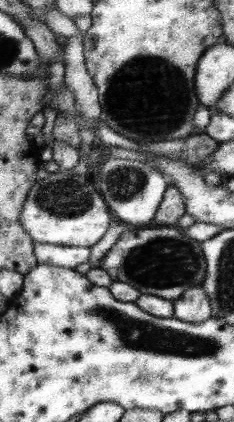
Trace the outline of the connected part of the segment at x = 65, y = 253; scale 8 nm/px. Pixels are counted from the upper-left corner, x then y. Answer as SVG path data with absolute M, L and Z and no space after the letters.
M34 243L34 257L37 264L46 263L63 267L64 269L74 269L78 264L88 262L89 249L81 246L55 246L51 244Z

